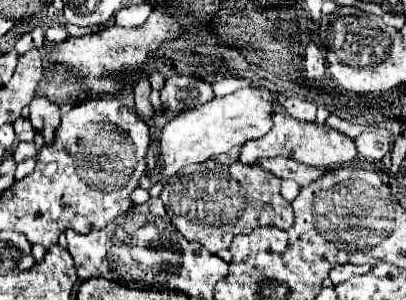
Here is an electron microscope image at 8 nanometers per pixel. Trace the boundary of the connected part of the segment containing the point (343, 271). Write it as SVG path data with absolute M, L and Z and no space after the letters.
M346 264L346 266L336 266L332 272L330 272L330 280L336 284L342 284L346 282L348 278L356 276L356 274L366 274L372 266L370 264L362 264L362 266L352 266L352 264Z

